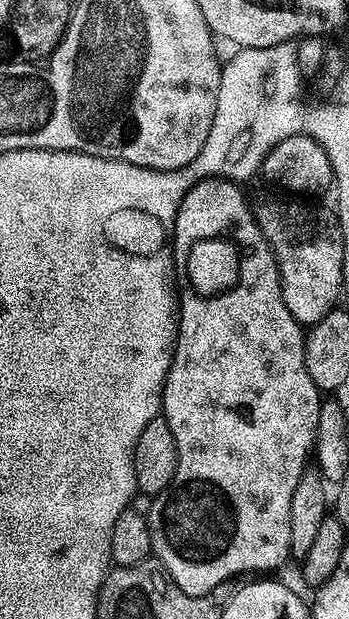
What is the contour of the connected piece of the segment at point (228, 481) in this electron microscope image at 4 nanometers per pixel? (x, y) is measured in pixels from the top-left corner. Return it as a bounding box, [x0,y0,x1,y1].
[147,178,323,596]

